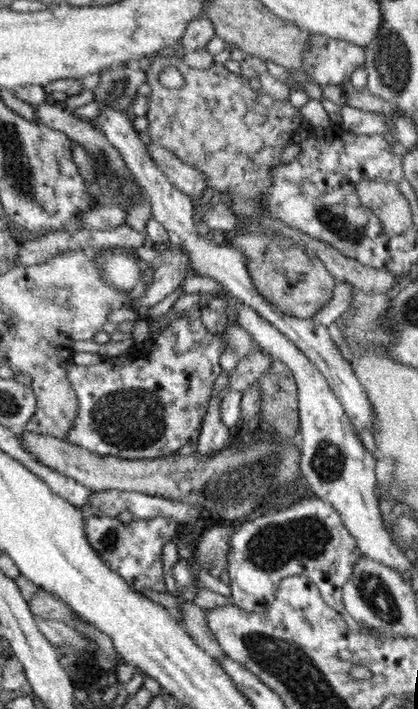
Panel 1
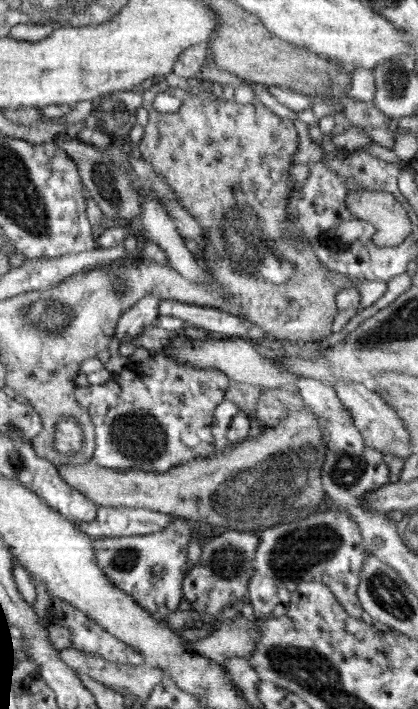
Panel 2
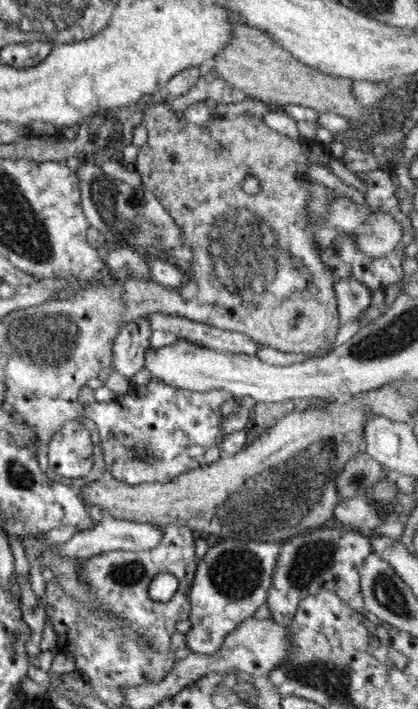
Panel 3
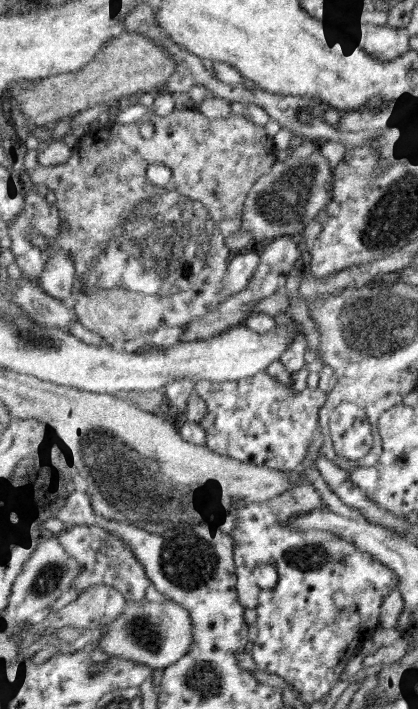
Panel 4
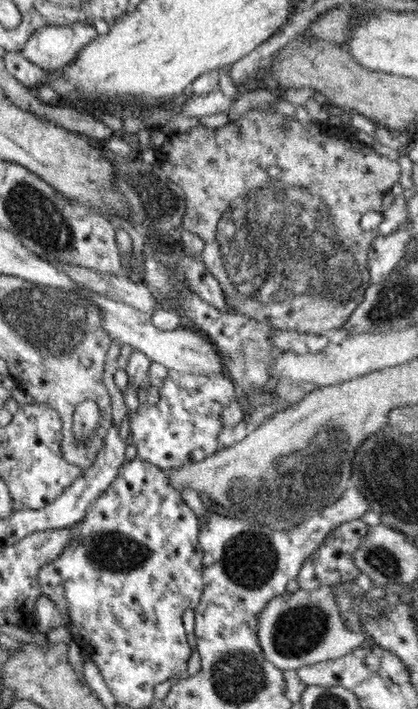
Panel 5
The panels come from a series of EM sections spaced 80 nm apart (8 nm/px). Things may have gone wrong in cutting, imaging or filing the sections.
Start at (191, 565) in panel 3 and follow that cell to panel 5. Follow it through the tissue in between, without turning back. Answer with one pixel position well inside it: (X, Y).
(136, 558)

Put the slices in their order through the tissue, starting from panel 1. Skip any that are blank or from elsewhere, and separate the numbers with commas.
1, 2, 3, 4, 5

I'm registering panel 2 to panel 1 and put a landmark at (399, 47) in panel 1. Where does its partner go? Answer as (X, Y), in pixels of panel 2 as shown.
(400, 62)

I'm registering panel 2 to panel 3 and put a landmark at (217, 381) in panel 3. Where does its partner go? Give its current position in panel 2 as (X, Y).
(215, 369)

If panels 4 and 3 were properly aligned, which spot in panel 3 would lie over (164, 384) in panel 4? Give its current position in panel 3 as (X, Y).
(255, 395)

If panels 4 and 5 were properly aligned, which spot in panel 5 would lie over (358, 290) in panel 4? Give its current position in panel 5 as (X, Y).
(72, 283)

